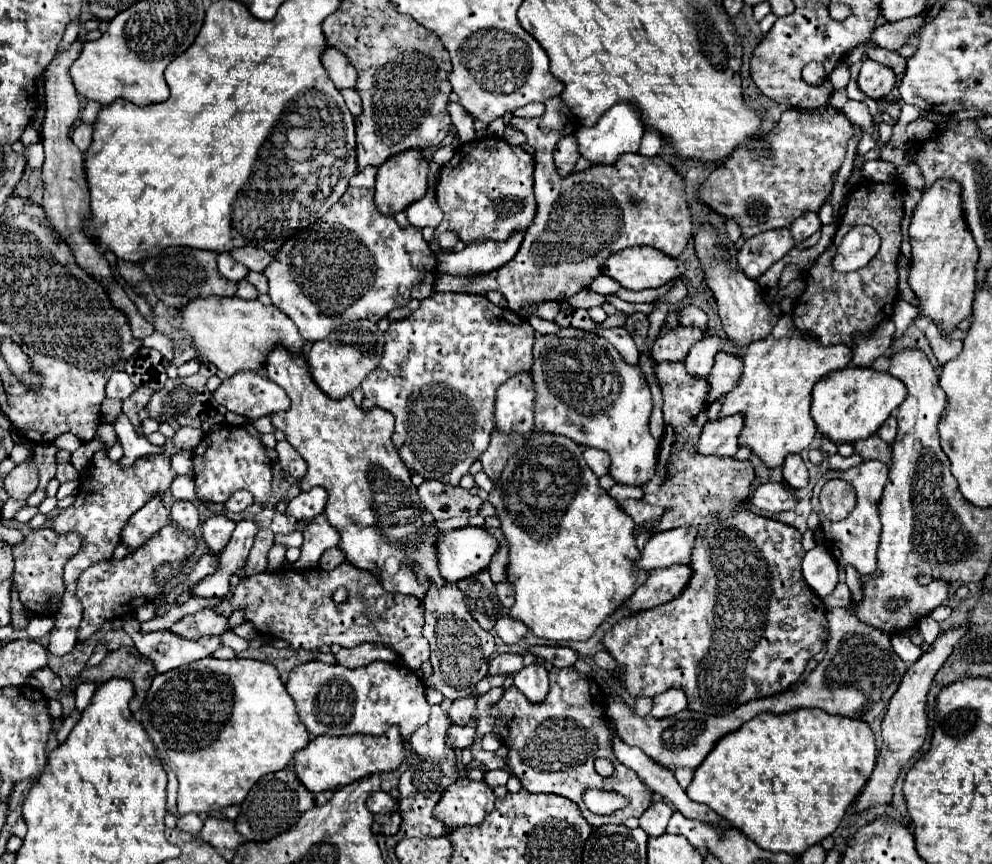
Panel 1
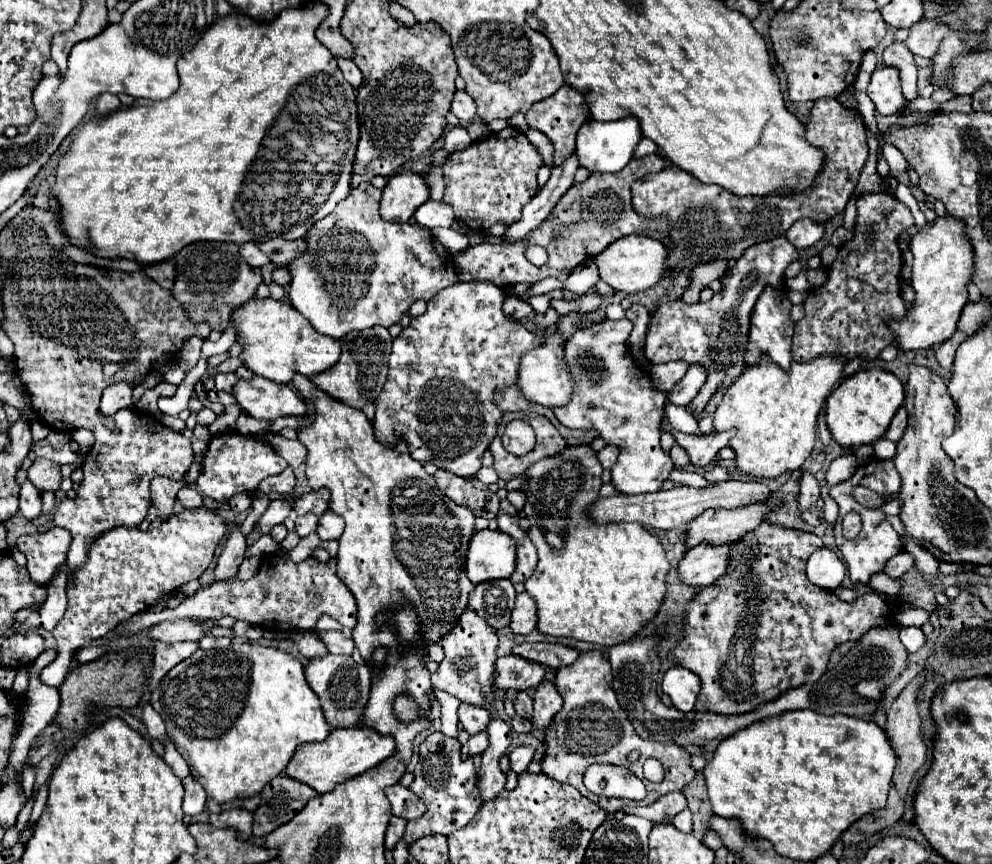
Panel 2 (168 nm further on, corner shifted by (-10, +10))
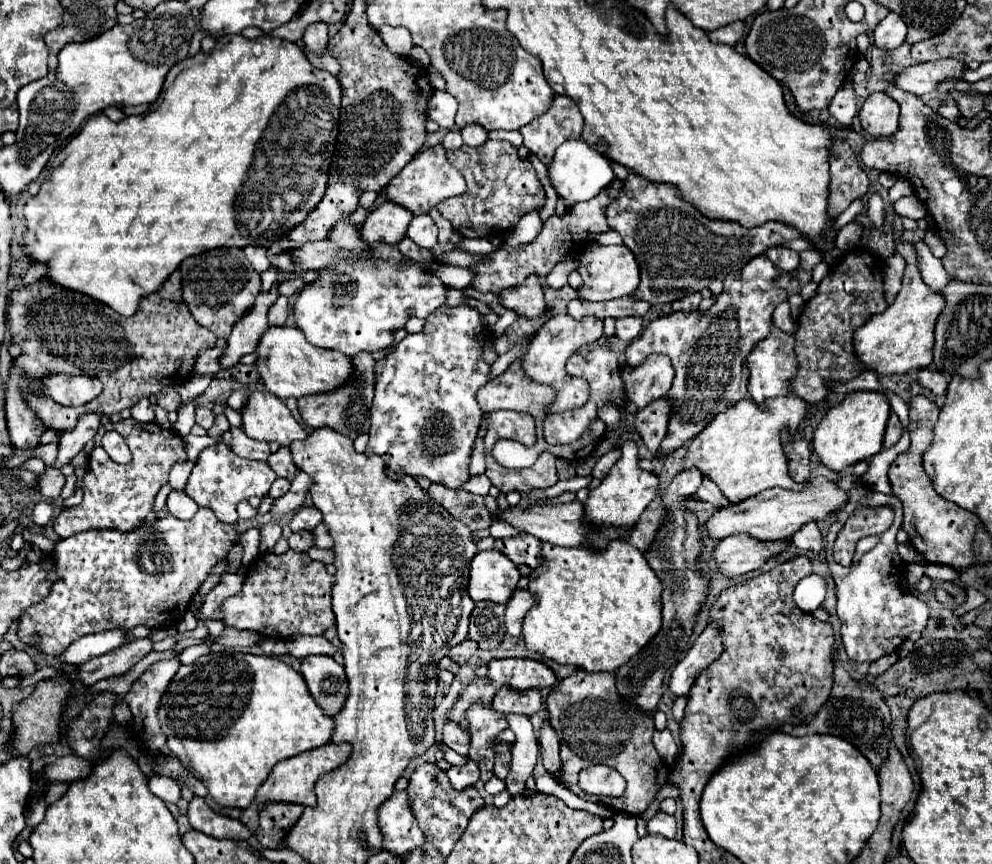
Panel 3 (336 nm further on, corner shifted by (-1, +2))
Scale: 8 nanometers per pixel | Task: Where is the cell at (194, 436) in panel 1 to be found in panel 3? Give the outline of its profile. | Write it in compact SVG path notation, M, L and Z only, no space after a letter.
M198 408L198 410L196 410L196 424L200 424L200 426L206 428L206 430L214 424L214 418L216 418L216 416L214 416L214 412L212 412L210 408Z

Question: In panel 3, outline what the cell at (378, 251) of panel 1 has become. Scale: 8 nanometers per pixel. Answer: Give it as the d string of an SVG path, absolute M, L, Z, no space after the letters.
M344 218L344 222L340 222L340 226L336 226L336 230L332 230L328 240L336 242L338 246L348 246L348 250L359 254L361 260L355 264L340 261L340 266L318 272L318 278L298 294L296 304L294 304L294 316L296 316L298 328L304 332L306 340L310 344L314 344L318 348L328 348L328 350L340 350L350 356L360 354L360 352L372 354L372 352L388 348L394 342L394 332L402 330L404 324L408 322L408 318L412 318L412 316L426 318L438 306L444 304L446 286L440 282L440 278L432 276L430 272L420 270L420 265L416 261L410 264L406 263L405 260L402 260L405 257L396 248L382 246L382 242L373 247L364 244L360 238L360 228L352 226L348 222L348 218Z

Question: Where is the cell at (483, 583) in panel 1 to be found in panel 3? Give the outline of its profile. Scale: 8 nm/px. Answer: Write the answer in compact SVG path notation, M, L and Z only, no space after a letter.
M478 602L470 616L470 640L482 650L494 650L504 640L504 606L492 606L492 602Z

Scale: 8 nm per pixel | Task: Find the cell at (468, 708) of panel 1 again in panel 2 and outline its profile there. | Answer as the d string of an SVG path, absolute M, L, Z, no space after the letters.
M463 702L459 706L459 722L469 734L477 734L487 728L489 712L483 706L473 706L473 704Z

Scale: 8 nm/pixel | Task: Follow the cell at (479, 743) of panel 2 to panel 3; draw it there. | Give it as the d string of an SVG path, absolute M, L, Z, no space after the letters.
M468 760L468 764L464 766L452 766L448 770L448 778L450 778L450 784L460 792L460 790L466 790L470 786L474 786L478 780L480 780L480 774L478 774L478 766L476 762Z

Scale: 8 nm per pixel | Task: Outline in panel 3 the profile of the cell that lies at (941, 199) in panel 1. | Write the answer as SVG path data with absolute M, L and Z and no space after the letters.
M898 242L896 252L902 254L908 264L902 280L902 290L898 292L892 306L888 306L882 314L872 316L854 334L854 354L860 360L862 370L874 370L878 376L908 374L912 370L922 370L930 366L934 324L940 310L944 308L944 298L932 292L920 278L914 246L908 242Z

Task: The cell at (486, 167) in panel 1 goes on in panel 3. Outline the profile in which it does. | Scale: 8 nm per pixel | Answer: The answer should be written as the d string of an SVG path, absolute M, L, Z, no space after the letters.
M488 140L478 148L464 144L458 150L448 150L448 160L462 172L468 188L462 196L440 202L438 212L464 238L486 236L490 230L514 228L524 214L540 210L546 202L546 192L534 172L534 166L530 160L520 160L518 150L506 140Z

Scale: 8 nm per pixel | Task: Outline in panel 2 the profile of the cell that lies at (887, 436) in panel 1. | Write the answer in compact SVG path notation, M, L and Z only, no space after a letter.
M901 406L897 410L897 414L893 416L893 420L891 420L891 424L889 424L887 432L885 432L885 438L897 442L903 436L905 428L907 428L907 410L905 410L905 406Z

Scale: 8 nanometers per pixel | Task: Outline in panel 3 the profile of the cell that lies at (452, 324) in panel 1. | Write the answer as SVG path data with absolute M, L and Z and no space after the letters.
M440 306L436 314L426 318L422 332L408 334L390 356L376 362L376 392L370 408L370 440L366 454L378 454L380 458L384 458L388 466L386 474L392 480L412 476L428 478L430 482L448 488L460 488L470 478L470 450L482 420L476 392L488 382L490 366L498 358L492 346L494 338L482 324L476 310L472 310L470 306Z

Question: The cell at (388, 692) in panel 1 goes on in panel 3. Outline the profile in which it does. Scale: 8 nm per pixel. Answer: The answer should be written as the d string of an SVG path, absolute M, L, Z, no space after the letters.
M332 656L304 658L300 674L304 676L308 690L314 694L318 706L322 706L328 716L340 712L348 696L348 682L344 668Z

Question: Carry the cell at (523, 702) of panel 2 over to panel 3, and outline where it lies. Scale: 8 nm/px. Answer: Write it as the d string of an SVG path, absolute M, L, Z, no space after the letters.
M508 718L510 730L516 734L516 742L512 746L512 768L506 778L506 790L510 798L524 794L524 784L532 776L532 770L538 760L538 742L528 718Z

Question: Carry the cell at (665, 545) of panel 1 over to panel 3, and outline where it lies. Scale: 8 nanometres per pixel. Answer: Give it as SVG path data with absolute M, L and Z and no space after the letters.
M818 476L808 482L808 488L794 492L786 488L770 488L760 492L758 496L752 496L740 504L732 504L728 508L718 510L708 520L708 534L716 540L734 536L734 534L750 534L762 542L766 540L786 540L792 538L794 532L798 532L808 522L822 522L834 512L838 512L848 502L848 492L838 488L836 482Z

